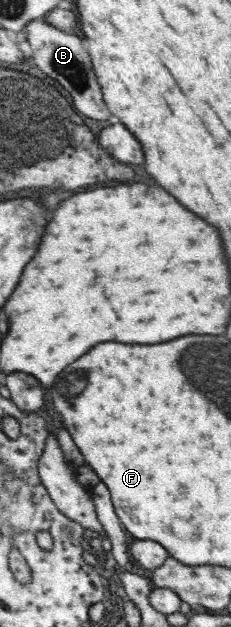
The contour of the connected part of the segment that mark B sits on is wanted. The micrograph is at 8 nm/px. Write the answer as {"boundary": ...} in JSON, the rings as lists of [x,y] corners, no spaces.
{"boundary":[[[45,20],[31,21],[24,29],[26,38],[31,48],[34,50],[35,63],[45,75],[56,80],[62,88],[72,98],[72,104],[76,106],[76,110],[80,112],[80,116],[88,116],[92,120],[108,120],[110,112],[104,103],[103,94],[101,92],[98,78],[95,76],[93,66],[90,64],[90,56],[86,56],[86,48],[82,44],[82,40],[74,34],[68,34],[62,29],[54,28],[53,25],[46,24]]]}

